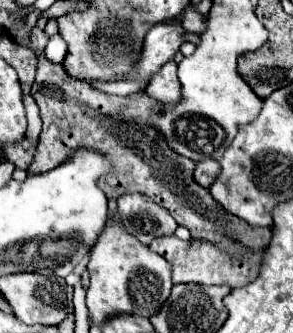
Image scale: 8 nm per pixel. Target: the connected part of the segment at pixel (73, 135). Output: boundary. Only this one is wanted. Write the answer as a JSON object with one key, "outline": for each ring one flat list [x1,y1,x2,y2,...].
{"outline":[[42,49,34,51,34,55,38,59,38,65,36,65,36,83,32,85,32,97,36,99,36,103,40,107,40,117,42,117,44,125,42,125,40,143,36,147,34,161,28,167,30,173,44,173,44,171,58,167,74,149,78,149,78,145,94,147,94,149,106,153,106,157,110,157,110,161,114,161,114,173,110,173,110,177,102,177,102,181,100,181,102,191,106,193,108,199,112,199,112,197,116,199,124,193,142,193,142,195,154,199,158,205,166,207,178,225,184,225,192,231,194,239,206,239,214,245,222,245,230,255,238,255,238,253,242,253,242,249,262,249,270,243,270,239,272,239,270,229,254,229,254,227,246,225,246,221,238,221,238,217,230,217,230,213,226,213,210,197,208,189,200,187,192,179,194,161,180,157,178,153,168,149,168,145,166,145,166,141,162,141,162,135,158,133,158,129,154,129,154,125,150,125,150,121,148,121,148,113,154,109,160,109,162,103,154,101,146,93,142,93,142,97,132,97,132,95,130,97,112,97,112,95,100,93,100,91,92,89,88,83,72,79,62,65,54,65,52,61,48,61]]}

